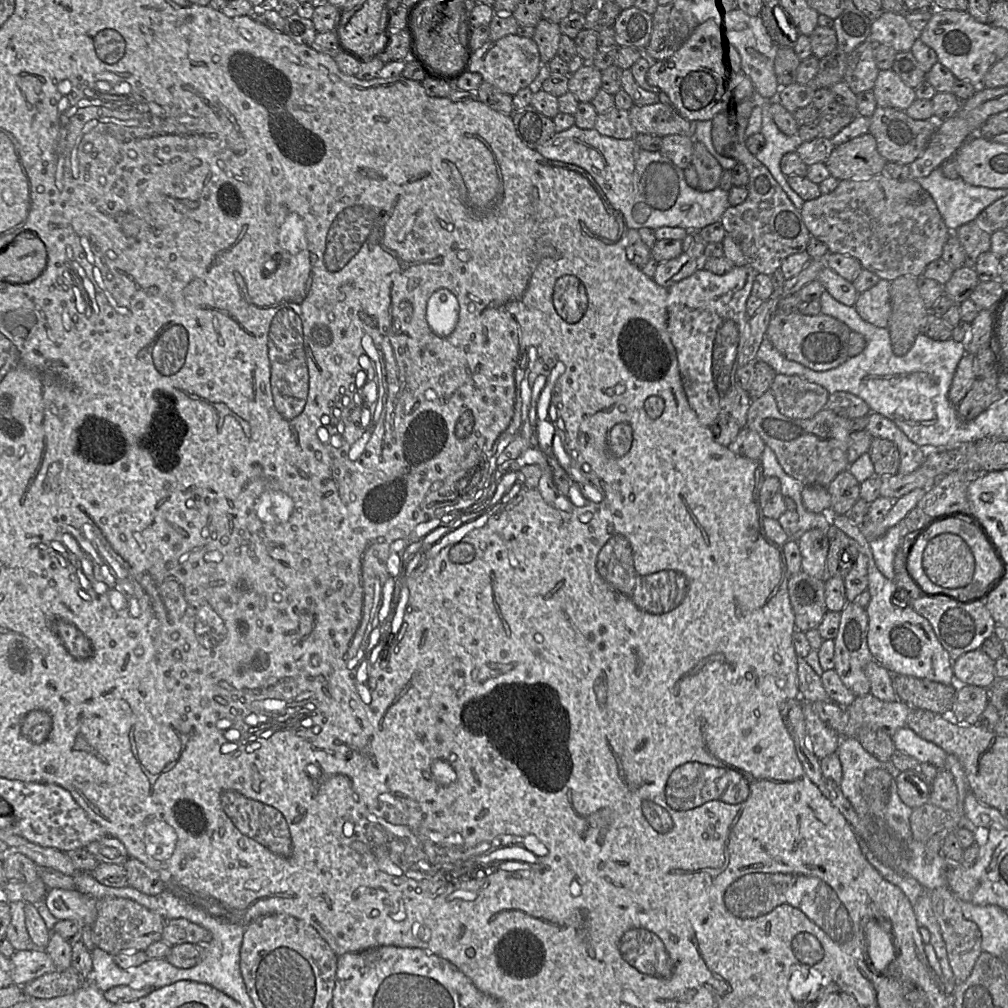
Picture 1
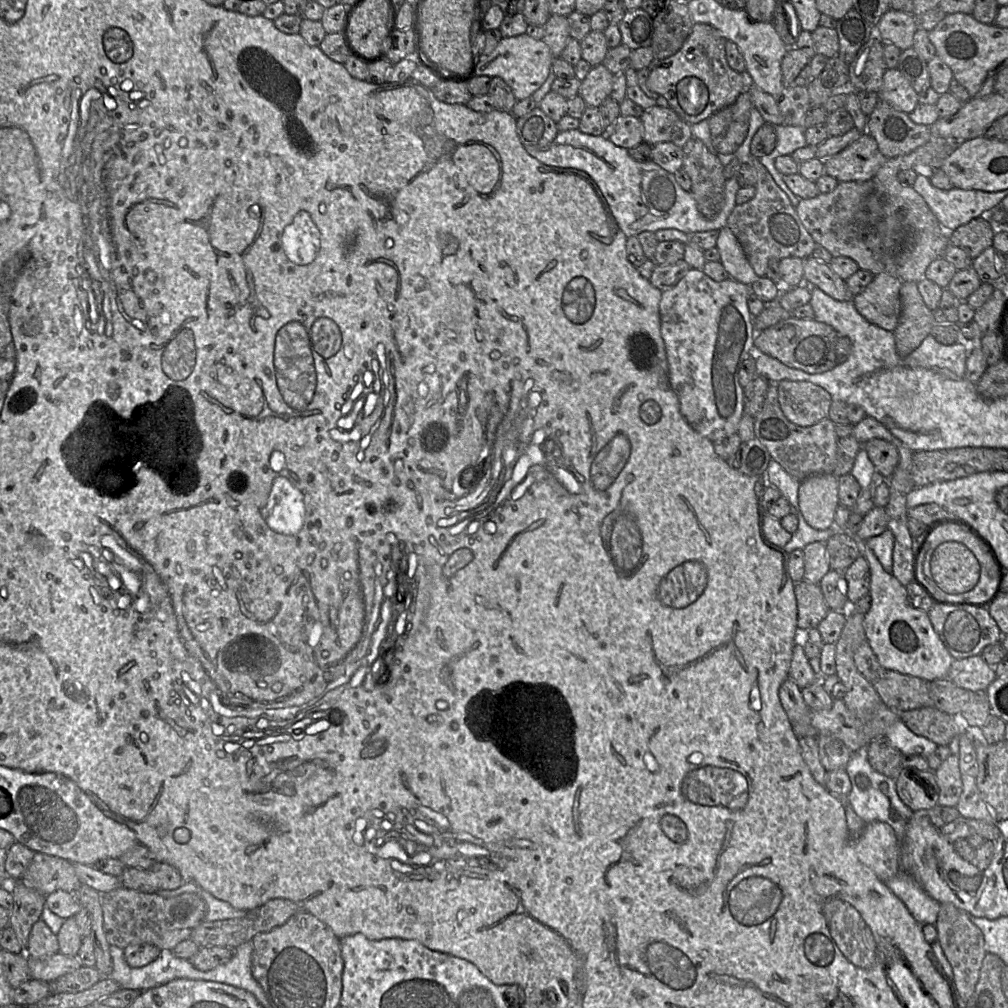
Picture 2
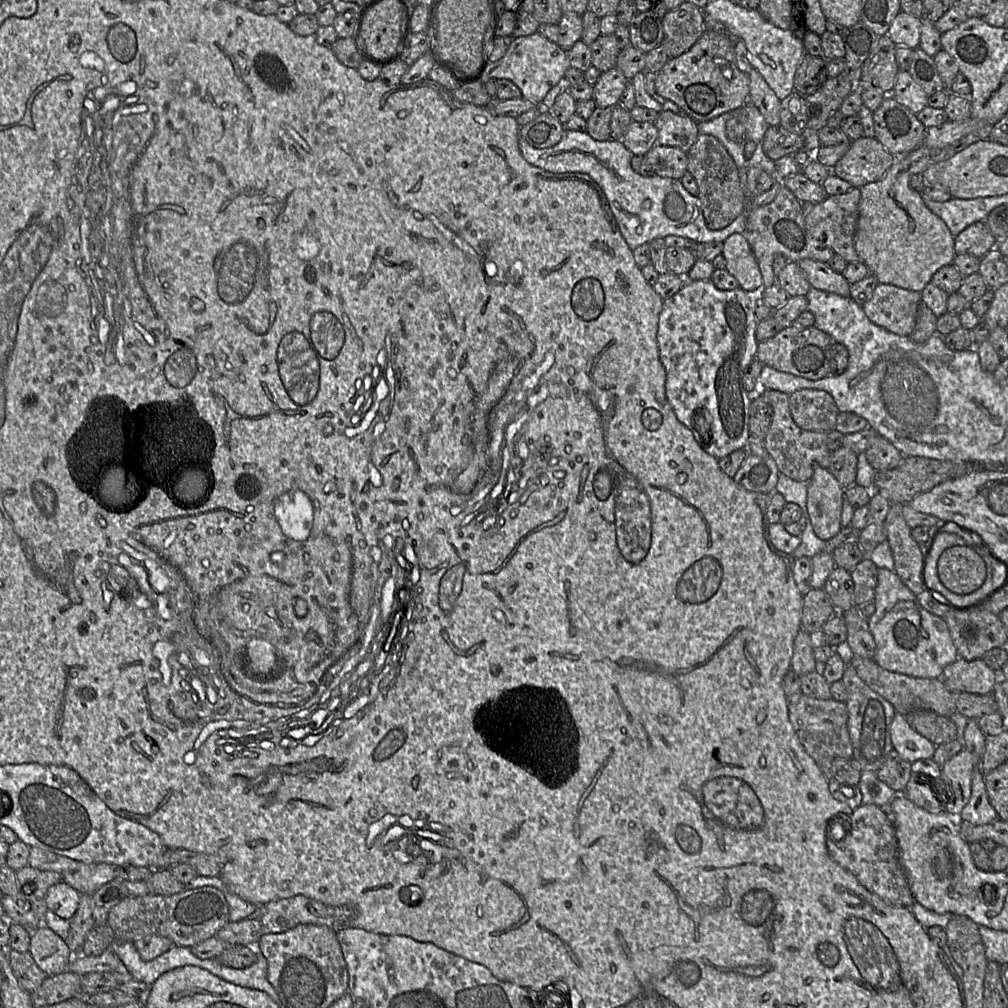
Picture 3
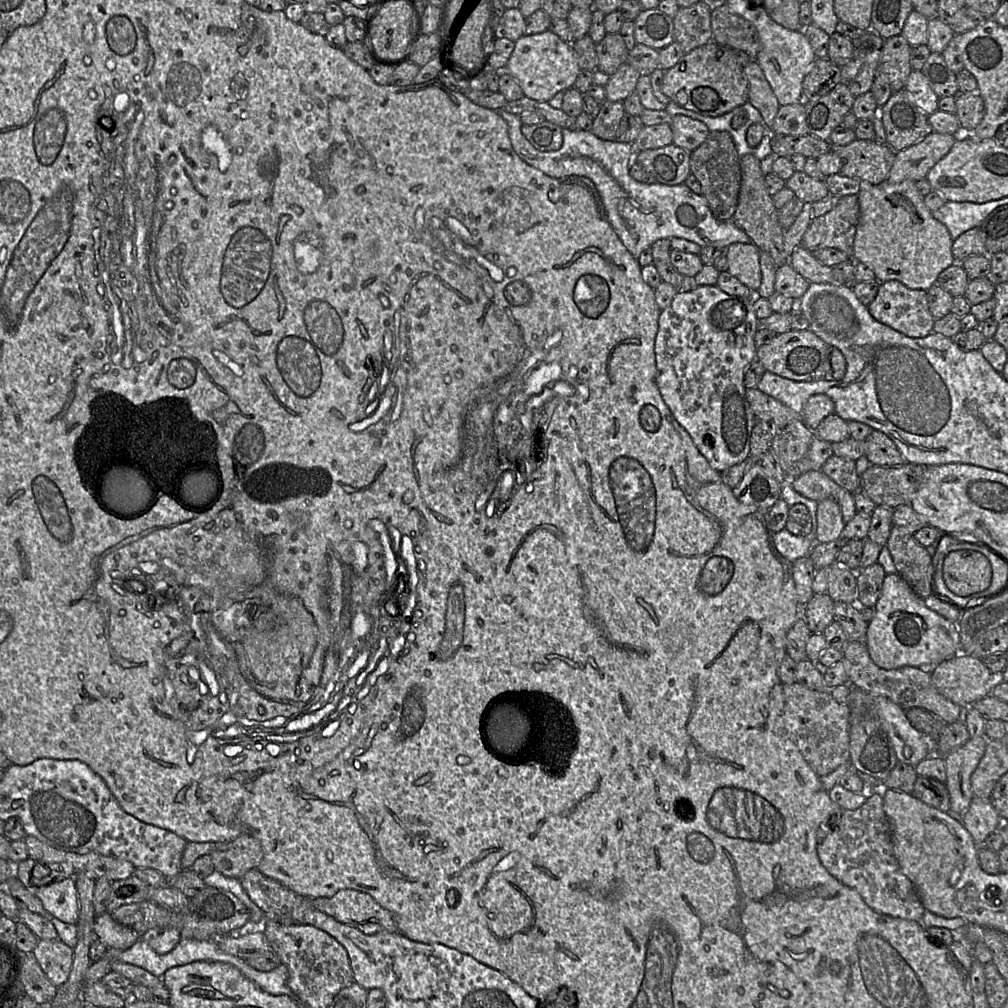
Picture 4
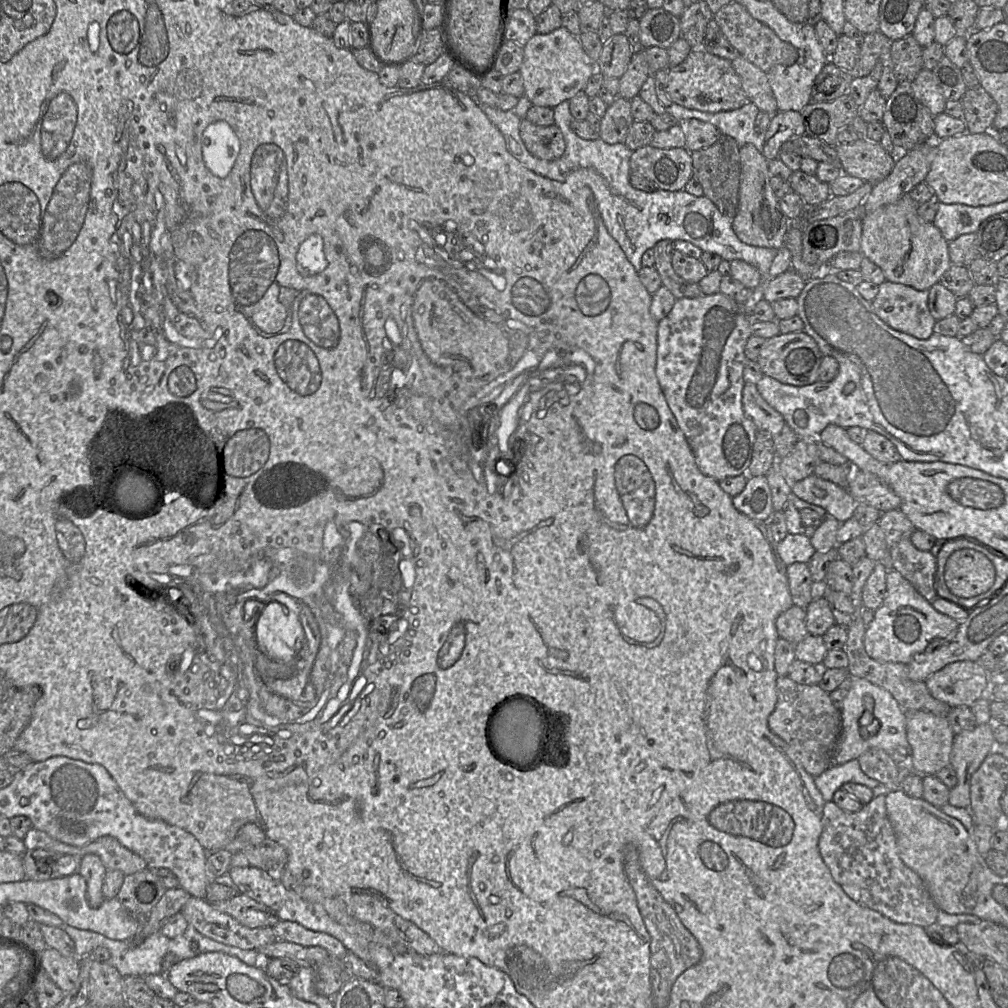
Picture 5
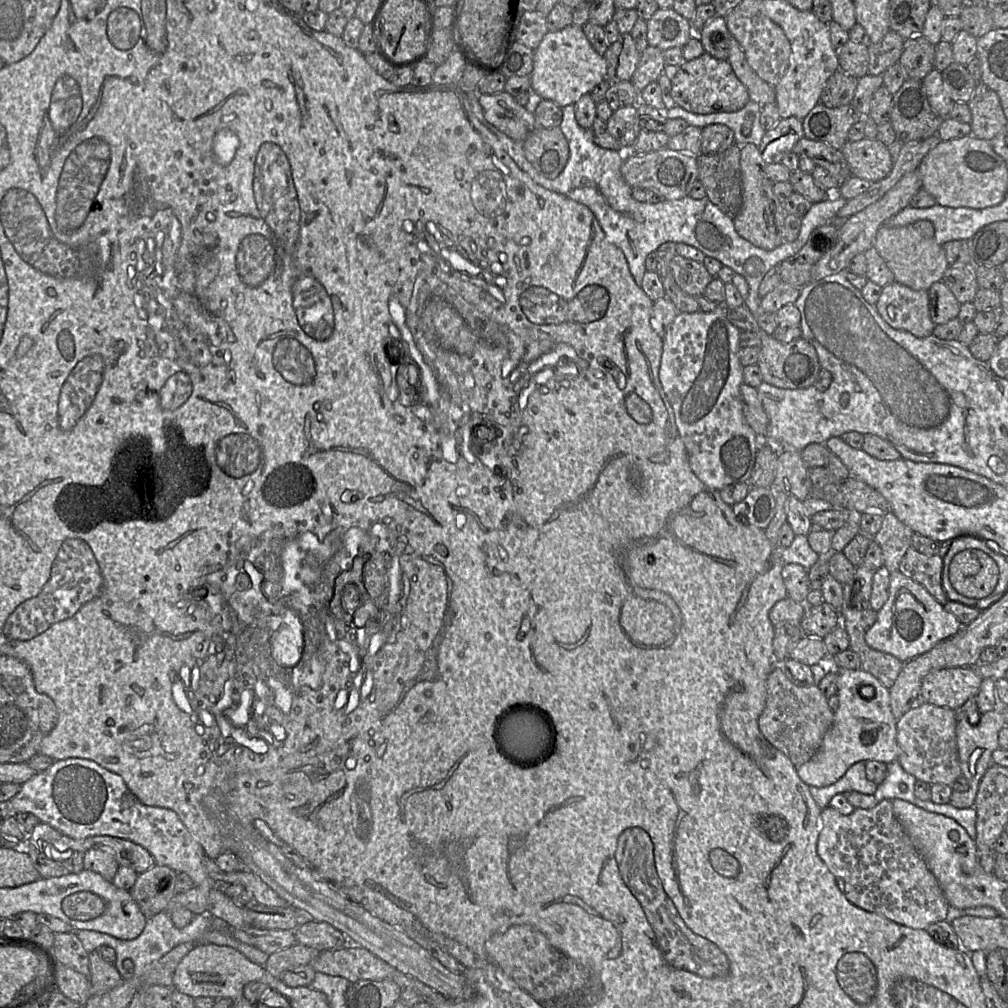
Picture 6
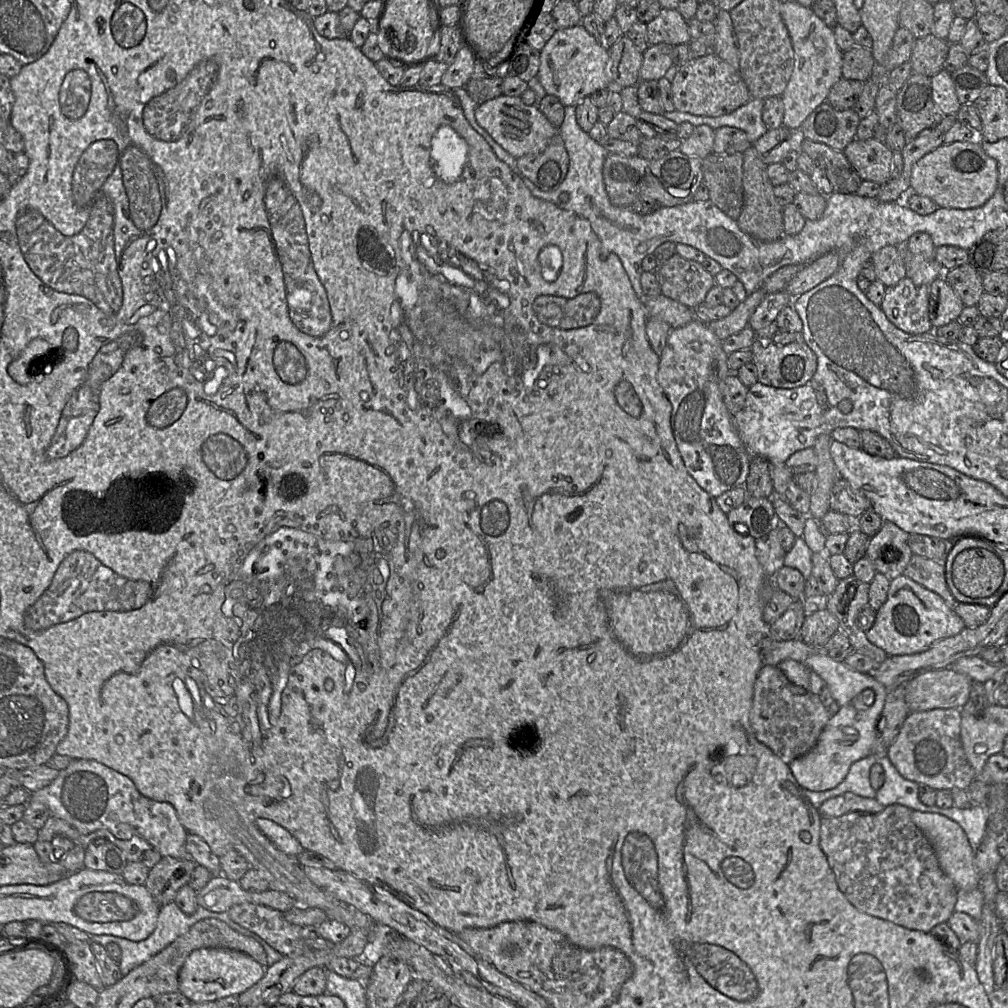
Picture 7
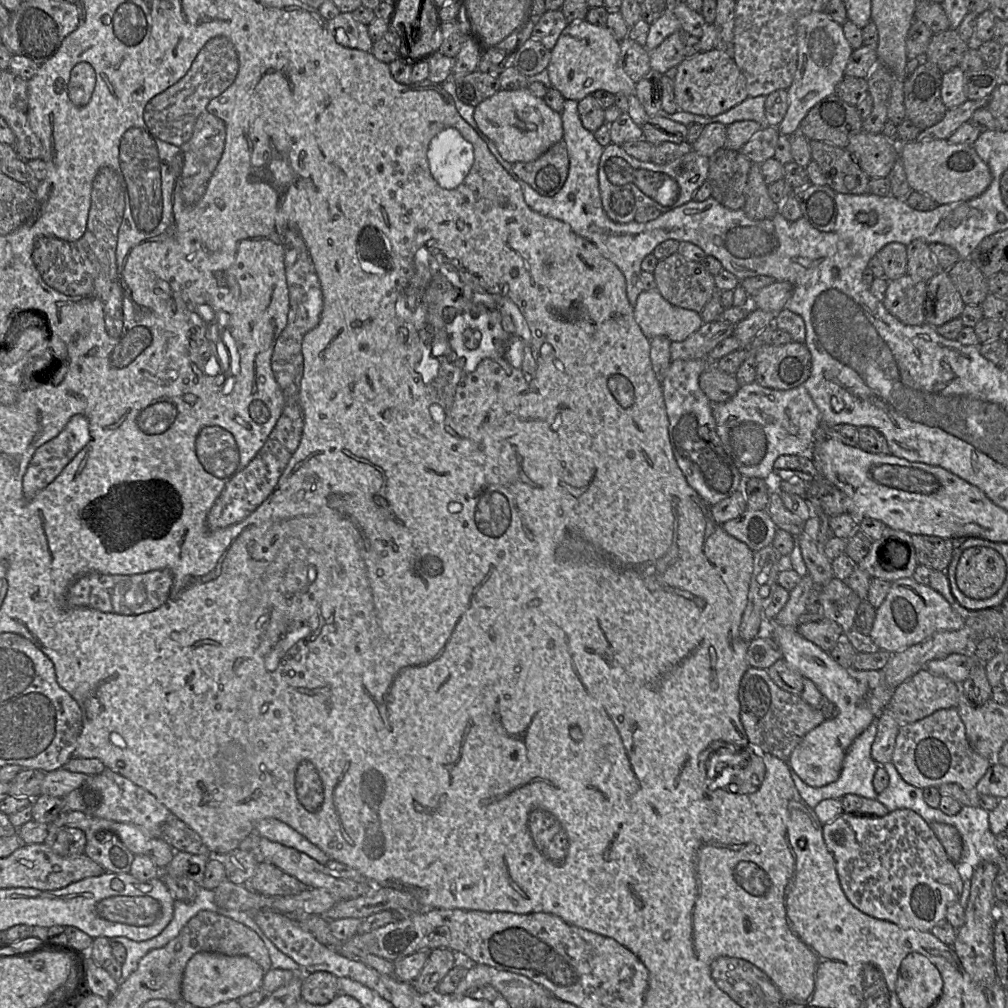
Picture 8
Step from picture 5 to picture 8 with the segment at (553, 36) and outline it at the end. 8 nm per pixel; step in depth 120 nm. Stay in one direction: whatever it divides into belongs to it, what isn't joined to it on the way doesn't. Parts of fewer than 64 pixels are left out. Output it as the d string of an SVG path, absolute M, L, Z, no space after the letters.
M586 20L570 22L551 49L547 67L551 86L565 99L580 101L597 90L630 96L636 92L636 83L624 72L619 40L607 26L597 26Z

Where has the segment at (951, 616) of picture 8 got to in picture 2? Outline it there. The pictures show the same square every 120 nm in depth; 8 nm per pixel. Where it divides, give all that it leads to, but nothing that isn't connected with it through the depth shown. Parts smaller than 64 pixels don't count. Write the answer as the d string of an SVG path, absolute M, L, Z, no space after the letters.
M857 535L851 536L857 544L860 555L867 560L870 569L871 607L864 615L863 626L866 640L879 664L885 670L926 681L948 678L950 665L954 659L935 633L928 614L912 606L906 588L883 569L866 541Z

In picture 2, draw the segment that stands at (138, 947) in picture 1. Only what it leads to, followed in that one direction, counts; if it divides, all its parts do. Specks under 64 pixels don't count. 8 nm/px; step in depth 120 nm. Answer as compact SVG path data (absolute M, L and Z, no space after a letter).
M127 888L100 893L103 927L111 946L125 949L131 945L151 944L161 951L172 950L187 940L195 927L205 920L207 904L198 893L183 893L165 898L159 893L144 893Z

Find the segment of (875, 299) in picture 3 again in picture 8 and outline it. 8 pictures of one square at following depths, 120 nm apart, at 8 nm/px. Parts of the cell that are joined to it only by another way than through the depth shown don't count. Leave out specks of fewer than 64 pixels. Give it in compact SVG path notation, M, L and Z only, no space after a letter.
M908 274L889 281L883 300L885 309L905 325L924 324L927 282Z

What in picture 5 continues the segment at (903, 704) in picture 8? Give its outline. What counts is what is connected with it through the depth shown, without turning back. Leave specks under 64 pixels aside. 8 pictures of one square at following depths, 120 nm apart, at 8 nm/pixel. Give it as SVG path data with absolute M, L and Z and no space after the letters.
M957 661L933 673L925 681L930 694L950 708L971 706L988 694L994 675L978 661Z

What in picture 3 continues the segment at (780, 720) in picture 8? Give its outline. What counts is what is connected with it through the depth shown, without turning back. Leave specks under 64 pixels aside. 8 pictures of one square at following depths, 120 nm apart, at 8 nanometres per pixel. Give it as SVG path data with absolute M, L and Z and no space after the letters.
M802 692L788 699L788 716L807 754L820 769L830 769L836 758L852 758L853 746L848 731L848 709L845 702L809 697Z

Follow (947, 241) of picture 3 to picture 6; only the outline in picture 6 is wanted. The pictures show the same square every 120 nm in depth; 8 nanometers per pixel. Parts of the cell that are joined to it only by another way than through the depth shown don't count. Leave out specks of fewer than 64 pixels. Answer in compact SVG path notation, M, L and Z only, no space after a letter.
M883 224L876 233L873 246L892 271L895 281L913 290L927 291L933 283L942 280L944 272L949 267L942 246L934 238L923 237L912 225L895 227Z

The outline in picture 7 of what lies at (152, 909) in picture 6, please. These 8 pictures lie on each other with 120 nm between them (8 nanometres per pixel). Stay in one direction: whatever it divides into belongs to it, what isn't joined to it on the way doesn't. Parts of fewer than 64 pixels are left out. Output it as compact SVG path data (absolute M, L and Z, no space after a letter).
M163 857L150 869L144 885L160 906L166 905L188 883L196 865L190 857Z

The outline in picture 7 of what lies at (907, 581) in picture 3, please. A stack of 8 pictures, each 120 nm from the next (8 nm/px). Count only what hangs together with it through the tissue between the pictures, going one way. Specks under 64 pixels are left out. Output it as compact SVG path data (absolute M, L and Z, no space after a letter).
M912 555L903 574L924 588L938 594L947 605L954 607L957 602L947 586L945 564L946 557L942 560L931 560Z

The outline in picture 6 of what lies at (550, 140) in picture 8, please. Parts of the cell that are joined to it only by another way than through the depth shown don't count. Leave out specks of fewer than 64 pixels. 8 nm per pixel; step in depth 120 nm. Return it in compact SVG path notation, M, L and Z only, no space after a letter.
M505 91L496 94L478 94L478 100L483 109L485 119L515 141L524 141L536 127L534 113L521 106L515 97Z

